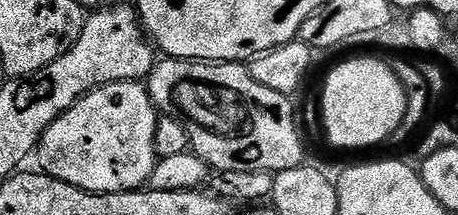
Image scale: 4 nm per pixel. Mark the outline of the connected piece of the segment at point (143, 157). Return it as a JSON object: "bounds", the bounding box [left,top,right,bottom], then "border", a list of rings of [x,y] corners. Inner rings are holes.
{"bounds":[36,80,159,192],"border":[[[121,80],[115,84],[104,84],[95,92],[89,92],[82,100],[77,100],[63,116],[52,122],[52,126],[46,128],[36,149],[37,167],[45,175],[68,182],[85,192],[132,192],[149,181],[158,160],[154,143],[159,115],[145,83]]]}

